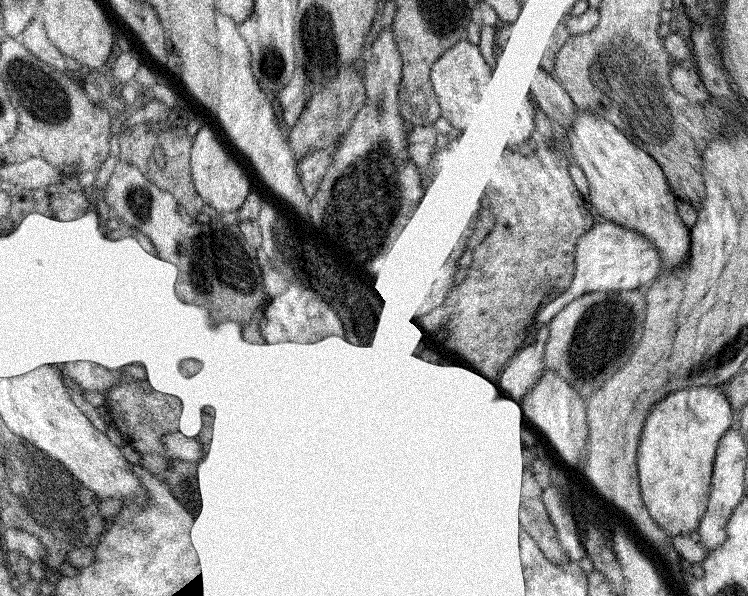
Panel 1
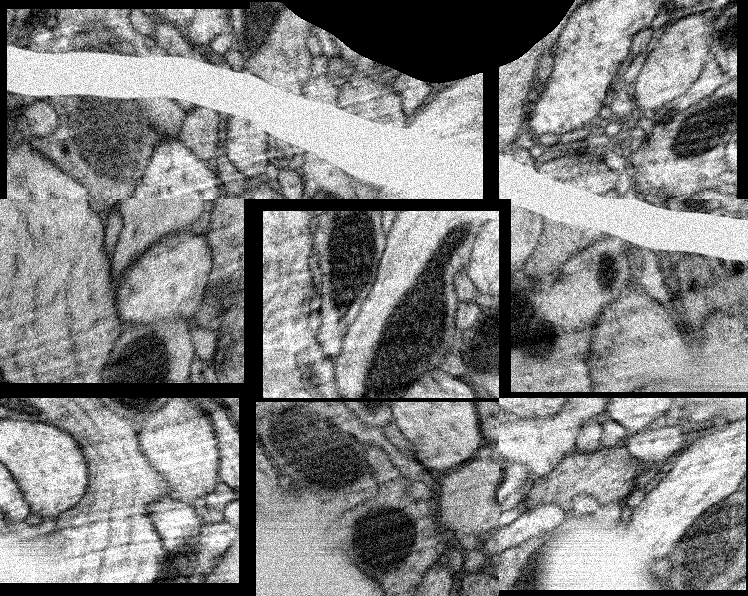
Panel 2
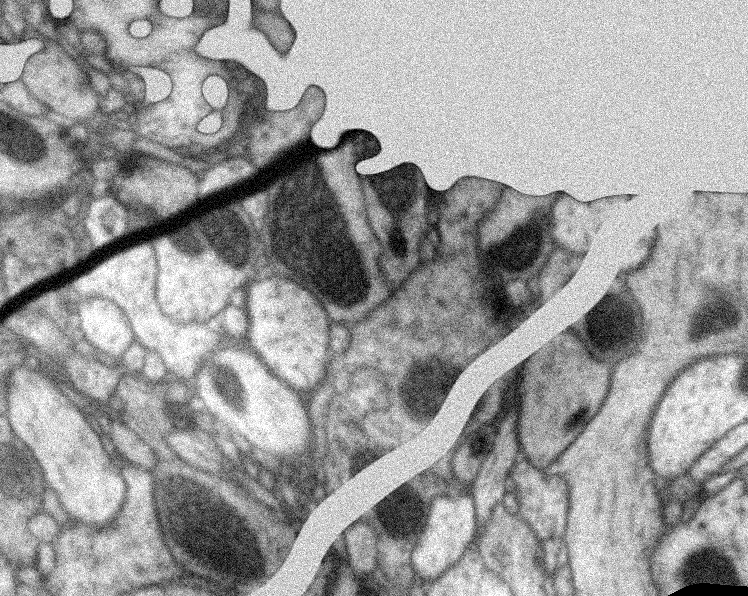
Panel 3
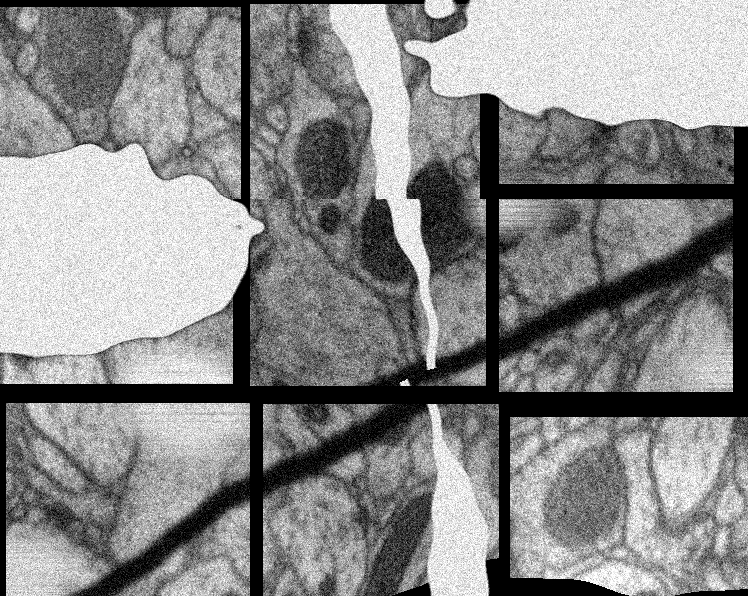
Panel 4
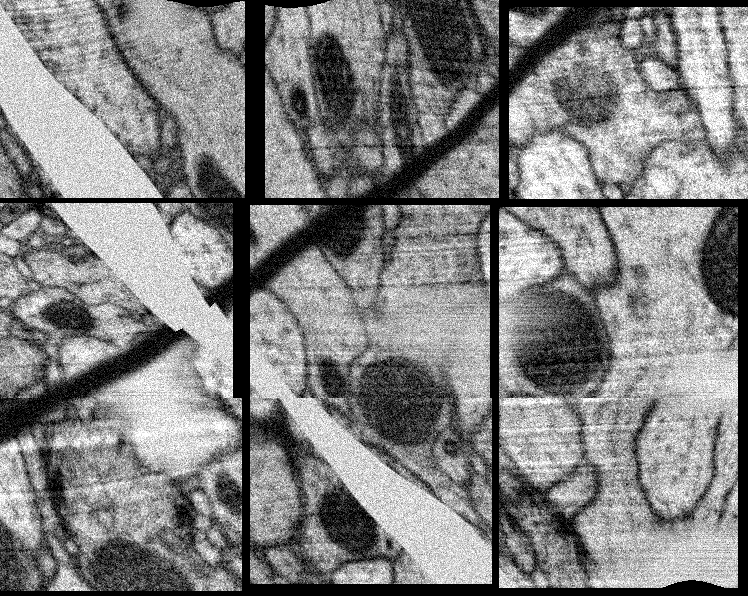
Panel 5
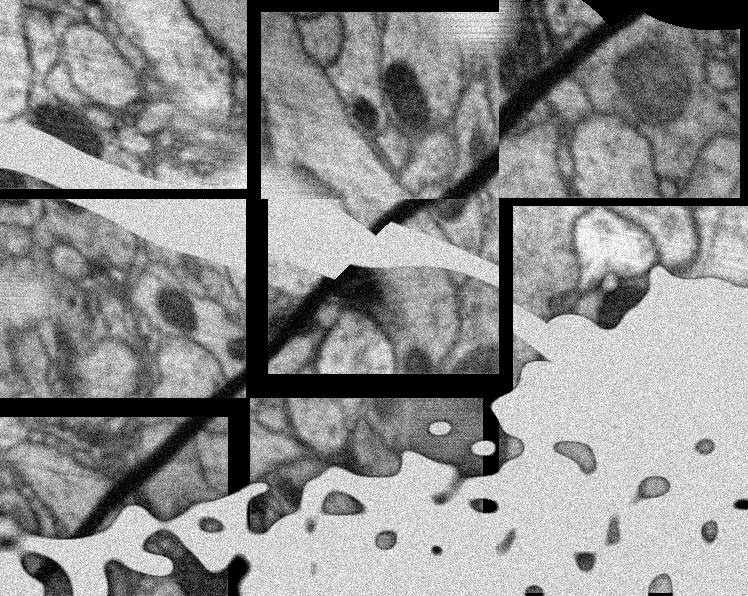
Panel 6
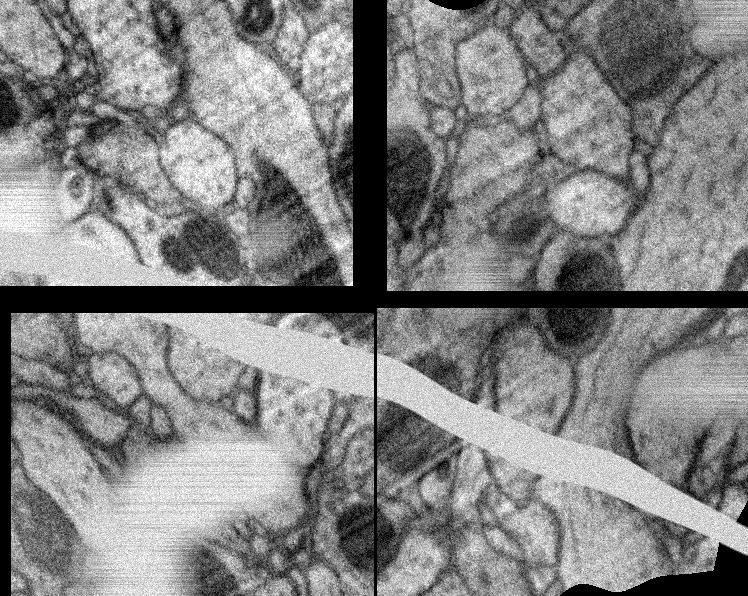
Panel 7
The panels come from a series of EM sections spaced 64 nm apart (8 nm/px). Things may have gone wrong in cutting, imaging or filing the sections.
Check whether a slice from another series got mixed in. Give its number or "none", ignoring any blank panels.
none

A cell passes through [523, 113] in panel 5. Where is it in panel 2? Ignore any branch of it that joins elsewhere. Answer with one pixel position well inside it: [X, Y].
[198, 135]

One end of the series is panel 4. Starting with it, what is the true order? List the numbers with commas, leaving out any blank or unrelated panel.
4, 3, 7, 2, 1, 6, 5

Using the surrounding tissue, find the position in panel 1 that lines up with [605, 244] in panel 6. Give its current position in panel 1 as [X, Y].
[602, 259]

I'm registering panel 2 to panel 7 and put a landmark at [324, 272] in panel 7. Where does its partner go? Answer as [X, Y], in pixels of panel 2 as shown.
[382, 363]

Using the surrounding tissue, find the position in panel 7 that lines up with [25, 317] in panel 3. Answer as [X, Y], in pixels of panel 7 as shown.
[33, 367]

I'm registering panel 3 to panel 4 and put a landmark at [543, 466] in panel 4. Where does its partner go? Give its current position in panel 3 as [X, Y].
[247, 504]

